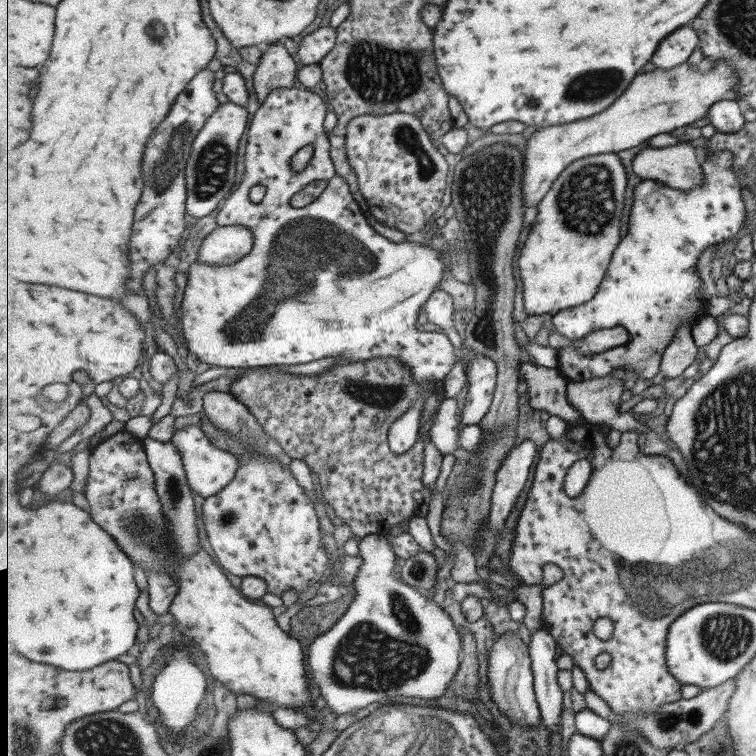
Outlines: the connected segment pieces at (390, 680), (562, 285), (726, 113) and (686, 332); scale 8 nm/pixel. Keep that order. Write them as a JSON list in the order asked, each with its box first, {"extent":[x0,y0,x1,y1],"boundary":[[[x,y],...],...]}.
[{"extent":[308,533,464,715],"boundary":[[[386,533],[363,537],[359,541],[359,548],[363,563],[353,582],[355,597],[348,611],[308,647],[308,672],[311,679],[320,688],[327,708],[337,715],[367,708],[369,704],[391,696],[411,696],[425,700],[441,698],[461,668],[464,644],[456,621],[429,595],[425,596],[421,590],[409,586],[393,571],[398,556]]]},{"extent":[518,153,627,314],"boundary":[[[618,153],[577,160],[549,190],[539,206],[537,222],[518,258],[524,310],[527,314],[556,313],[593,301],[604,282],[615,248],[621,244],[627,172]]]},{"extent":[708,100,745,133],"boundary":[[[721,100],[708,112],[710,124],[719,133],[739,132],[745,126],[744,105],[737,100]]]},{"extent":[659,322,698,380],"boundary":[[[684,322],[676,334],[674,341],[667,346],[662,365],[660,366],[659,378],[671,380],[681,374],[693,364],[693,360],[698,356],[698,344],[695,342],[692,333],[693,324]]]}]

